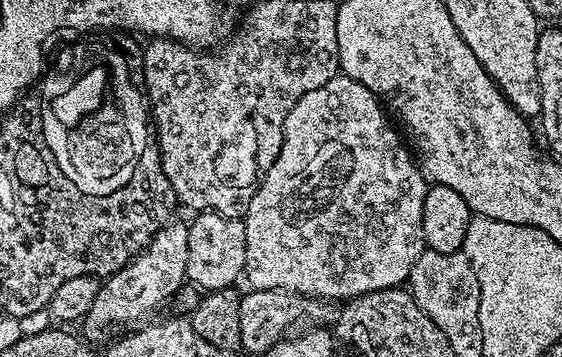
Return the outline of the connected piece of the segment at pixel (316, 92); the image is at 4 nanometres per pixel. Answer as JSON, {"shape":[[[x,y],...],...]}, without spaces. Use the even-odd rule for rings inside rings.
{"shape":[[[344,76],[327,80],[327,84],[323,84],[323,88],[315,88],[311,92],[307,92],[307,96],[300,98],[295,104],[295,108],[291,108],[283,128],[279,156],[271,164],[271,168],[261,178],[261,181],[257,183],[249,201],[249,208],[243,215],[245,247],[247,248],[243,278],[244,281],[250,282],[248,285],[252,289],[279,288],[280,290],[290,290],[292,294],[303,294],[314,300],[320,300],[320,298],[348,300],[363,296],[367,292],[379,292],[392,286],[400,287],[402,284],[408,283],[411,268],[415,268],[415,260],[419,260],[419,256],[427,248],[423,236],[423,200],[425,199],[427,180],[421,175],[421,167],[415,161],[410,147],[403,141],[402,135],[400,133],[397,135],[393,131],[388,116],[390,117],[382,99],[371,93],[363,84],[359,84],[359,80],[351,80]]]}

